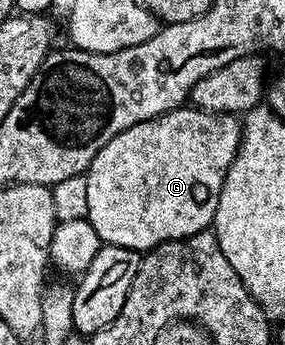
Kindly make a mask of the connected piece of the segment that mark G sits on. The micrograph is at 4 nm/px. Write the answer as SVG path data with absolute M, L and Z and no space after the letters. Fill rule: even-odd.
M183 106L174 108L162 116L157 116L154 120L145 120L112 138L92 158L90 167L86 169L86 189L88 190L88 214L86 219L96 230L96 234L101 238L103 245L115 244L121 248L133 248L139 254L145 254L158 244L166 240L183 240L185 236L191 236L197 232L207 231L214 223L216 206L218 205L218 195L224 186L226 172L232 166L232 162L238 153L238 144L242 140L242 125L237 115L229 112L204 112L201 108L193 106Z

